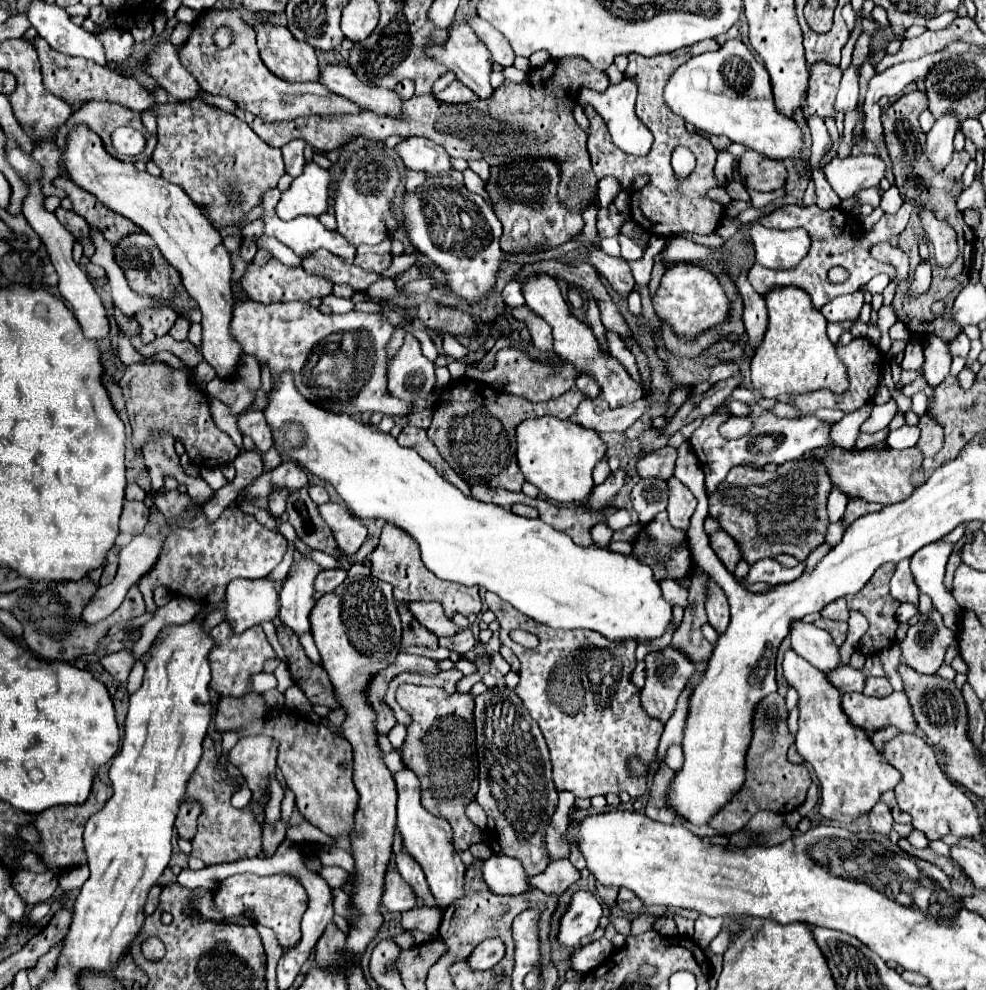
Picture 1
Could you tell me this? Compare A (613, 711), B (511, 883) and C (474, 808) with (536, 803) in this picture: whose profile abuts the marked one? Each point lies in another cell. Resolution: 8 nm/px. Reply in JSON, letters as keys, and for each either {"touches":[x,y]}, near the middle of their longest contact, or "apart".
{"A":{"touches":[543,737]},"B":{"touches":[514,858]},"C":{"touches":[484,812]}}

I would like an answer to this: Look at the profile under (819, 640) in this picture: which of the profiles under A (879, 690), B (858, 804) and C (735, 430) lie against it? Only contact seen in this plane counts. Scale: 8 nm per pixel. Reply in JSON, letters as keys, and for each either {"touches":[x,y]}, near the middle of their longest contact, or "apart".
{"A":"apart","B":{"touches":[808,661]},"C":"apart"}

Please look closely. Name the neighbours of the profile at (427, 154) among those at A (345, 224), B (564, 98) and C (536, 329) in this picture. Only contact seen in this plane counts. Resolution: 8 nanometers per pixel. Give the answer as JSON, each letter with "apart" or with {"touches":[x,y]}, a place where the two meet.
{"A":{"touches":[396,156]},"B":{"touches":[431,140]},"C":"apart"}

